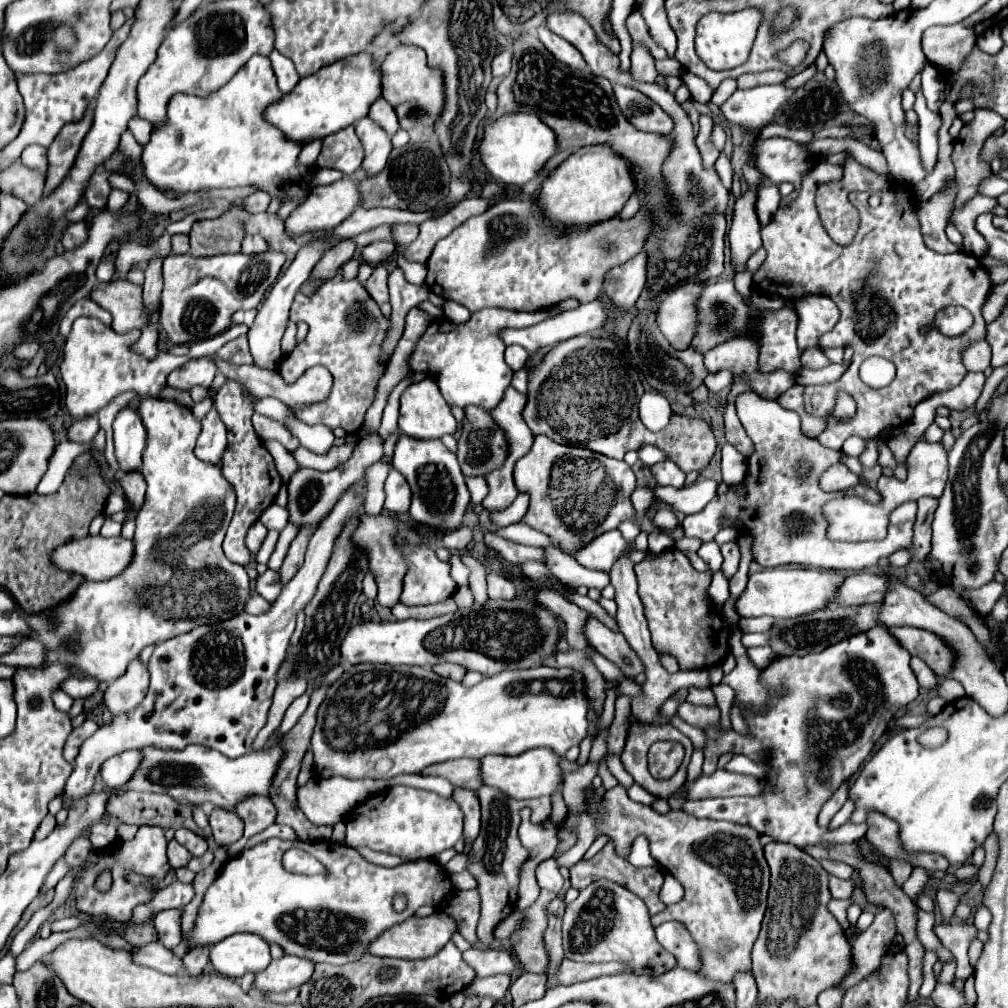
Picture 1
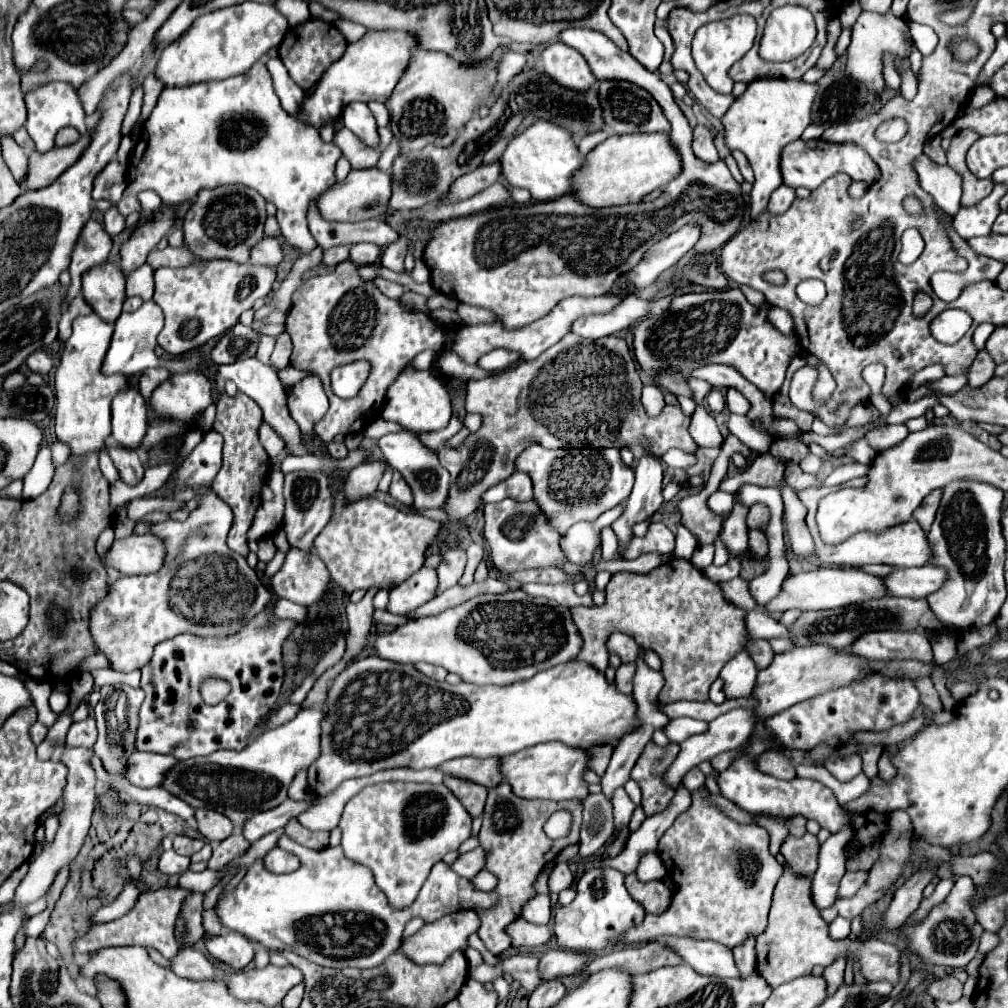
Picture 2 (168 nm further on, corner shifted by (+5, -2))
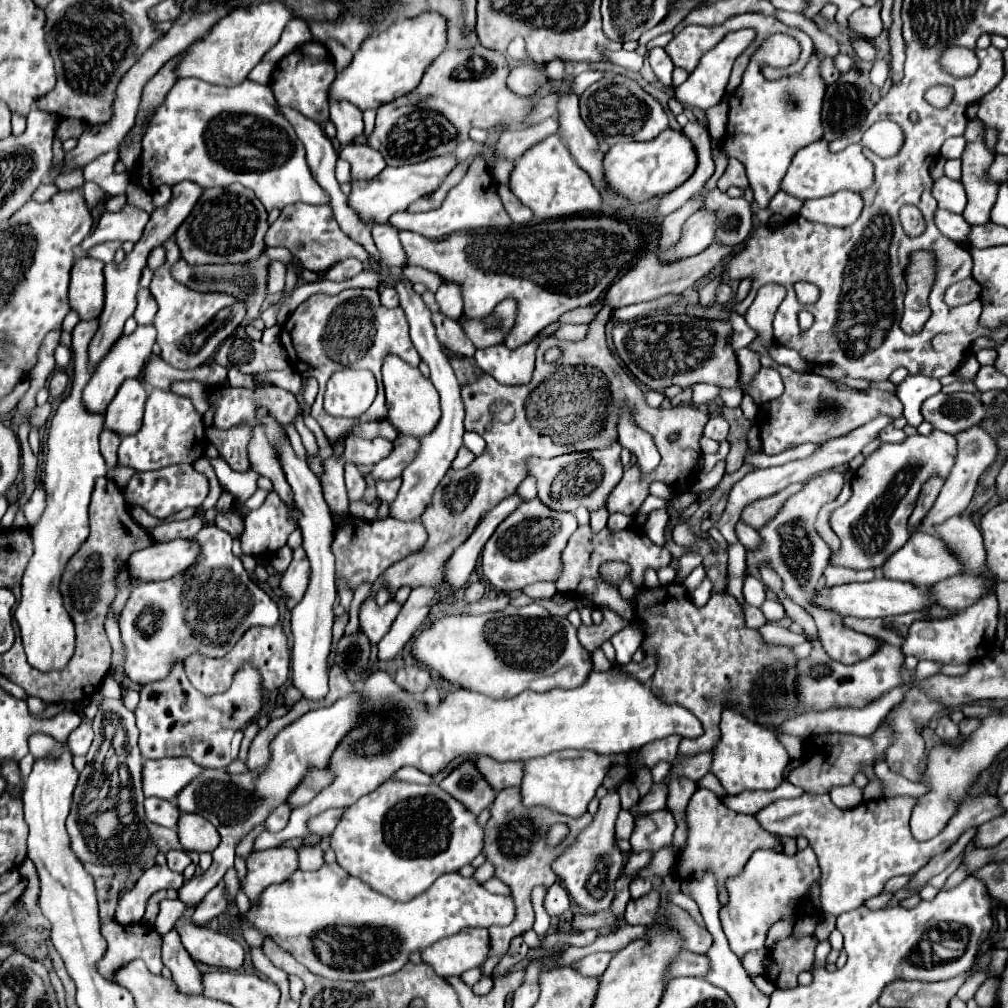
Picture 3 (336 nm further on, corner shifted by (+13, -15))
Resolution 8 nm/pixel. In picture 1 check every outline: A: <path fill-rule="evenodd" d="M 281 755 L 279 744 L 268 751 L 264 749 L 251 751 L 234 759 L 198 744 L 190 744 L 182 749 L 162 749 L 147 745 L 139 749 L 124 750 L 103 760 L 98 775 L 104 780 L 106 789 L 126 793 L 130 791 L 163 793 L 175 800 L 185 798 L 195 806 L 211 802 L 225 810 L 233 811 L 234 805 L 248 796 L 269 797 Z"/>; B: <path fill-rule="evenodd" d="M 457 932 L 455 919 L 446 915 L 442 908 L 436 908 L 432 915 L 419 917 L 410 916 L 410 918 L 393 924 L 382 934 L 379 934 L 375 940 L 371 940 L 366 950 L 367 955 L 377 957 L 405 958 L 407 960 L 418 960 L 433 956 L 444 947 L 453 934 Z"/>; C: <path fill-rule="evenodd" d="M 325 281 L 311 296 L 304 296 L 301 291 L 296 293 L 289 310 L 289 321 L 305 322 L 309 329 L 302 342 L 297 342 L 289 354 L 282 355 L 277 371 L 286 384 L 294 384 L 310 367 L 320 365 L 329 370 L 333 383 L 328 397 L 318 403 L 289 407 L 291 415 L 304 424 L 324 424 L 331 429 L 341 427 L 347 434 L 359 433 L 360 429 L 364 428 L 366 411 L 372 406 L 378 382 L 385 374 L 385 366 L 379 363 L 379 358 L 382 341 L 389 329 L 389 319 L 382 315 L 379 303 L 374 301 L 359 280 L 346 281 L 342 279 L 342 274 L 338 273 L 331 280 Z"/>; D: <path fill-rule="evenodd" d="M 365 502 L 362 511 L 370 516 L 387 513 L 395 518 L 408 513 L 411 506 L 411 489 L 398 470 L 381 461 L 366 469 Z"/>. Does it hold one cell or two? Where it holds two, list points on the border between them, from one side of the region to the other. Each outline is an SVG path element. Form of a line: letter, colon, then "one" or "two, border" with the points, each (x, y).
A: two, border (139, 749), (137, 767), (118, 790)
B: one
C: one
D: two, border (390, 466), (384, 481), (384, 501), (382, 505), (384, 511)

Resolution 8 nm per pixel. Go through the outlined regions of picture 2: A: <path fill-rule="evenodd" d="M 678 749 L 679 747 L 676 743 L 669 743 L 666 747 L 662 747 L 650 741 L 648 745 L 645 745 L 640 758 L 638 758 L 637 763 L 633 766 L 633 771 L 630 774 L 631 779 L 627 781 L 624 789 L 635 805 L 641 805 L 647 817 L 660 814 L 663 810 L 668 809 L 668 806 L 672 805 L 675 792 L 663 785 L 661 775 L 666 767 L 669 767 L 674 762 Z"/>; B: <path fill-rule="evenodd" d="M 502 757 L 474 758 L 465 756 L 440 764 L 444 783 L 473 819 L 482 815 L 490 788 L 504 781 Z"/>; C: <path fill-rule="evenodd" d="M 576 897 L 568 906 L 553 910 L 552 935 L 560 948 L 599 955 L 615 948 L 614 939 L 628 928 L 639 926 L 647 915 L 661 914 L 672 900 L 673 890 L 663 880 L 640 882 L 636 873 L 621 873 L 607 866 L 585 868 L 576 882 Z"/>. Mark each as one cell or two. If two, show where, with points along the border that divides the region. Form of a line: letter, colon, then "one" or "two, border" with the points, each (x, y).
A: two, border (631, 779), (638, 784), (641, 790), (640, 803)
B: two, border (444, 775), (449, 773), (467, 778), (476, 783), (481, 783), (488, 789)
C: two, border (627, 874), (623, 881), (628, 893), (647, 913)

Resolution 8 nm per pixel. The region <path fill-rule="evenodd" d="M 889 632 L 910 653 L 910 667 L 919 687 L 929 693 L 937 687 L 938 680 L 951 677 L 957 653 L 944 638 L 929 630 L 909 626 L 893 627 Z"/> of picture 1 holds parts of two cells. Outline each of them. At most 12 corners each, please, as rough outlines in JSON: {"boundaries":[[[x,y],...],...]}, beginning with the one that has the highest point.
{"boundaries":[[[909,626],[889,632],[938,680],[951,677],[957,653],[944,638]],[[911,656],[910,667],[919,687],[928,693],[937,687],[937,676],[924,660]]]}

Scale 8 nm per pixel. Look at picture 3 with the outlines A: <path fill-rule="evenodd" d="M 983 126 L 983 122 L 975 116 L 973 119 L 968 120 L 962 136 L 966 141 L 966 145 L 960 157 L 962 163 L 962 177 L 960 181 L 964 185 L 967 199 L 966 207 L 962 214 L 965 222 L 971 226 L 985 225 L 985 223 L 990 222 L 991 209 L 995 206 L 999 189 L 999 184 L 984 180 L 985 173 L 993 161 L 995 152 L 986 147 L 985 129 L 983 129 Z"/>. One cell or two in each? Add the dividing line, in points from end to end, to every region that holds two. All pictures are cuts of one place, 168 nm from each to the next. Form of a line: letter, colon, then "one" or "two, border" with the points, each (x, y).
A: one

